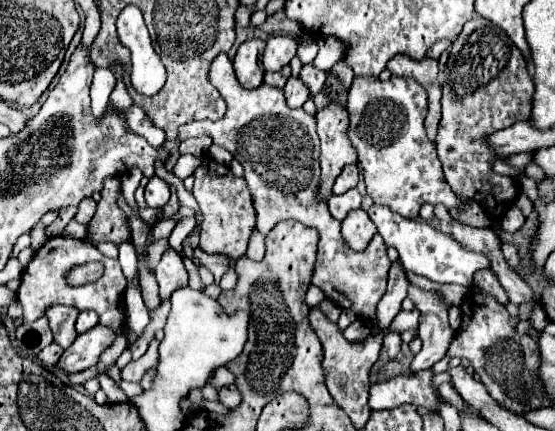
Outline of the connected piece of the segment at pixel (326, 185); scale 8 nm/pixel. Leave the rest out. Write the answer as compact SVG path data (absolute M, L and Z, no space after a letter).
M328 104L324 110L316 112L316 120L318 120L318 136L322 142L320 150L322 174L320 174L318 196L328 200L332 196L334 180L342 172L342 166L354 164L358 158L346 134L348 112L340 104Z

